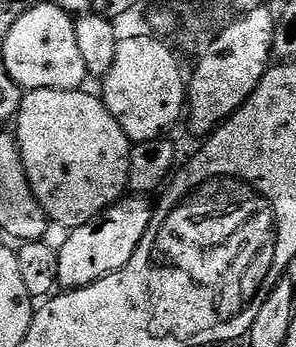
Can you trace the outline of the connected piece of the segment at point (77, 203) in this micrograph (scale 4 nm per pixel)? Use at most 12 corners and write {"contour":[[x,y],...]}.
{"contour":[[26,91],[38,204],[73,229],[127,194],[130,139],[97,94]]}

